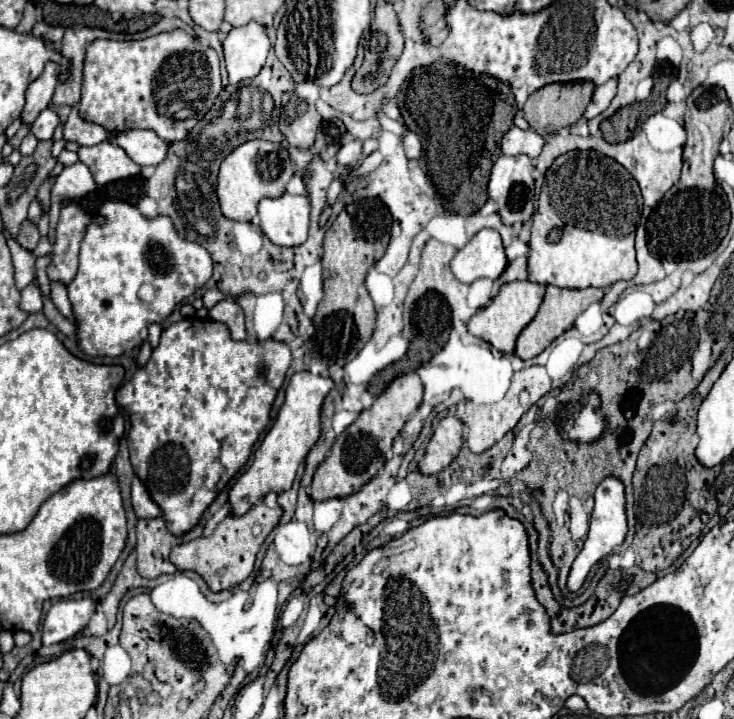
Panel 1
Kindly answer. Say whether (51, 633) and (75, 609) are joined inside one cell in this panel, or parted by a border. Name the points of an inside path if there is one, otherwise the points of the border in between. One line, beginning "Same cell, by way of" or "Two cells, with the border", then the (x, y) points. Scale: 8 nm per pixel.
Same cell, by way of (69, 627)

